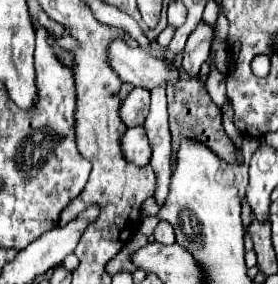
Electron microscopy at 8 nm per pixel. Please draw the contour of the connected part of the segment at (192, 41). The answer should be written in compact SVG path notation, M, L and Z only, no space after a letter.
M200 19L184 47L184 61L182 61L184 71L190 71L190 73L200 71L200 65L204 61L208 61L208 57L210 57L212 37L214 37L214 27L208 25L204 19Z

